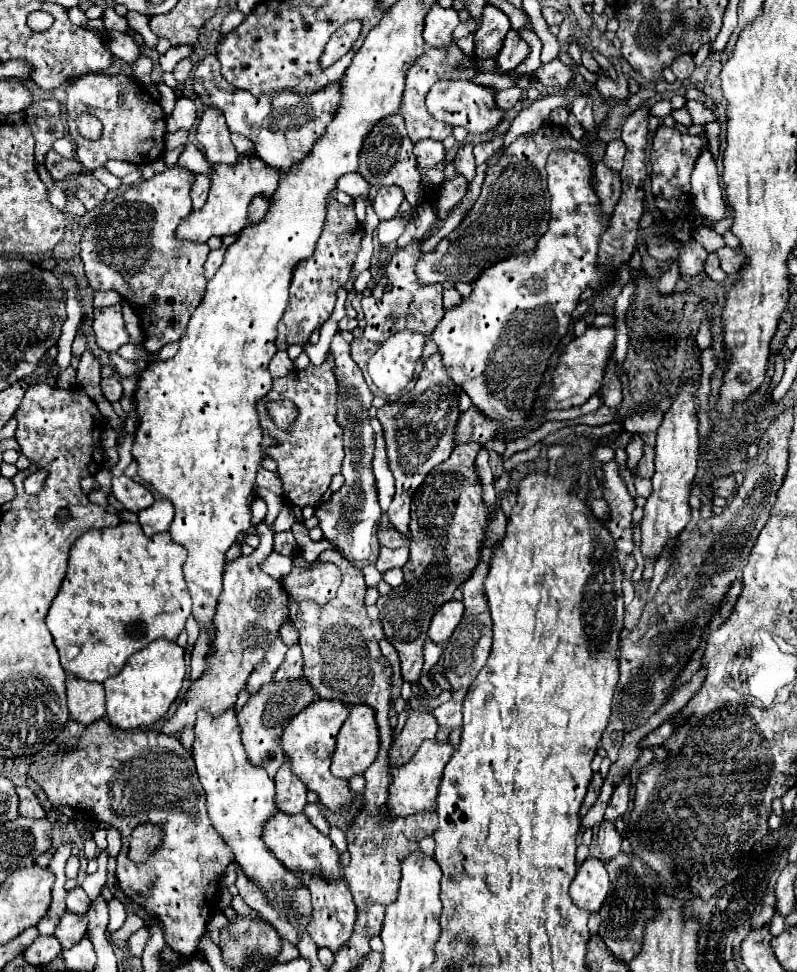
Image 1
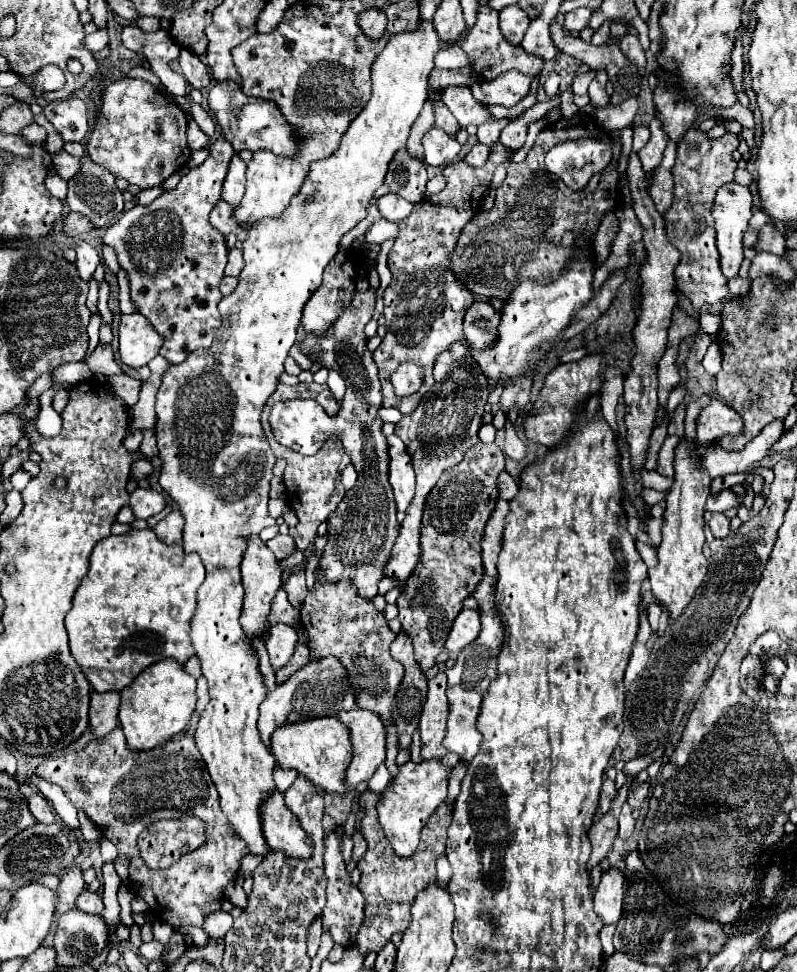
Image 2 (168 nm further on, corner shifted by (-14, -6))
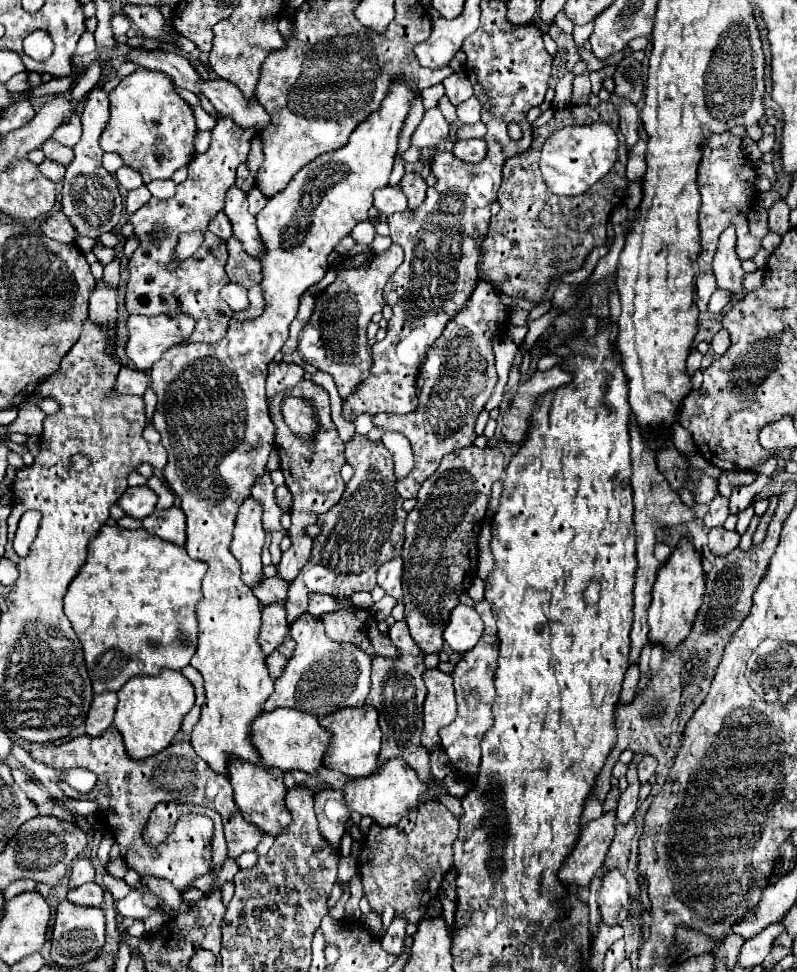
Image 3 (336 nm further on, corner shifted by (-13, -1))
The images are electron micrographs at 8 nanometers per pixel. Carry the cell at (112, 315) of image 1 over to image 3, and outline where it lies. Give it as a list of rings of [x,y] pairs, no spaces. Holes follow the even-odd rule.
[[[129,315],[127,317],[127,331],[129,331],[129,341],[125,345],[127,357],[135,363],[137,369],[147,371],[151,365],[161,357],[163,351],[169,347],[177,345],[183,341],[191,331],[193,331],[193,319],[189,315],[177,315],[177,317],[167,317],[167,315],[157,315],[157,317],[145,317],[145,315]]]

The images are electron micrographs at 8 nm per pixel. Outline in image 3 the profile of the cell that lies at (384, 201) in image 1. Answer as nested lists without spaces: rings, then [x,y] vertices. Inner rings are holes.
[[[395,185],[395,187],[383,187],[375,191],[375,207],[379,209],[379,213],[383,215],[393,215],[399,211],[407,211],[407,197],[403,195],[403,191]]]

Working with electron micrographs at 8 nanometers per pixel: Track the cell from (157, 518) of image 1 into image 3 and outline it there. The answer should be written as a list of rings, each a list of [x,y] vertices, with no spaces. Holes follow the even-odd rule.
[[[179,507],[153,511],[149,517],[143,519],[143,529],[169,543],[175,545],[185,543],[185,515]]]

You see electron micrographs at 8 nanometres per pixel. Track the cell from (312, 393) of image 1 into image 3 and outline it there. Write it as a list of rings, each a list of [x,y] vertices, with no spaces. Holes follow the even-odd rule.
[[[303,379],[301,383],[297,383],[297,387],[289,389],[289,391],[281,391],[277,393],[269,405],[277,401],[283,401],[281,397],[303,397],[303,399],[309,399],[315,403],[315,409],[317,409],[317,419],[319,419],[319,433],[317,433],[317,443],[311,451],[305,451],[305,453],[299,453],[299,443],[297,443],[297,437],[285,427],[285,425],[275,425],[275,447],[281,455],[281,471],[285,475],[285,485],[287,489],[291,491],[293,495],[293,507],[291,507],[291,527],[289,527],[289,539],[291,539],[291,547],[287,551],[283,551],[283,557],[281,557],[281,563],[279,563],[279,575],[287,581],[293,581],[301,567],[309,561],[309,555],[311,555],[311,547],[313,547],[313,539],[305,535],[305,529],[313,523],[317,523],[317,517],[325,511],[329,511],[339,499],[341,499],[341,493],[345,491],[345,483],[339,475],[339,469],[345,465],[345,455],[343,455],[343,449],[345,449],[345,443],[341,441],[333,421],[331,421],[331,413],[329,413],[329,395],[323,387],[315,385],[313,381],[307,381]]]

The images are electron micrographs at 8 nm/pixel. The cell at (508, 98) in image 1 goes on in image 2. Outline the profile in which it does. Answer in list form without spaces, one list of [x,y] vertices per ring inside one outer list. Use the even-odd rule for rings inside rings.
[[[492,118],[492,120],[488,120],[486,124],[480,124],[480,126],[478,126],[478,132],[476,132],[478,142],[482,142],[482,144],[486,144],[486,146],[492,146],[492,144],[498,140],[502,128],[504,128],[508,122],[510,122],[510,120],[496,120],[496,118]]]

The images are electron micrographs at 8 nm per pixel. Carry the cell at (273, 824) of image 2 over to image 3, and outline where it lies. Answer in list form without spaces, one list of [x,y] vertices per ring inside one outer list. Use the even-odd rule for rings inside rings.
[[[233,759],[229,761],[229,781],[235,791],[235,805],[239,807],[239,811],[249,823],[257,825],[263,833],[273,835],[273,837],[281,835],[281,831],[289,827],[293,819],[289,815],[289,809],[285,807],[287,787],[283,783],[283,773],[279,769],[267,769],[263,765],[253,767],[253,763]]]

